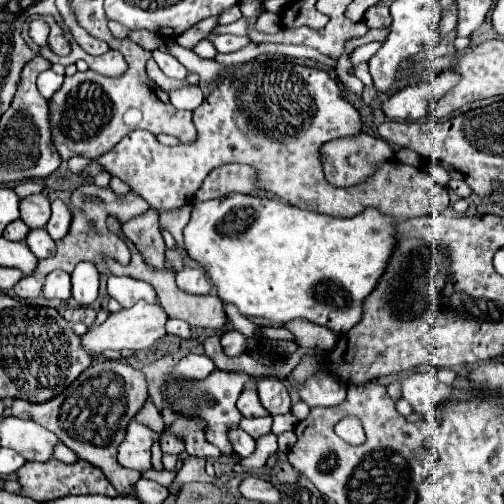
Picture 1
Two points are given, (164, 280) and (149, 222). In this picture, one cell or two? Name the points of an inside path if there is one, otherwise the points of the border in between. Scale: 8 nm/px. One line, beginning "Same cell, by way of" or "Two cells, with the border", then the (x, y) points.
Two cells, with the border (122, 225), (123, 234), (137, 247), (141, 256), (151, 268), (164, 269), (167, 267)

